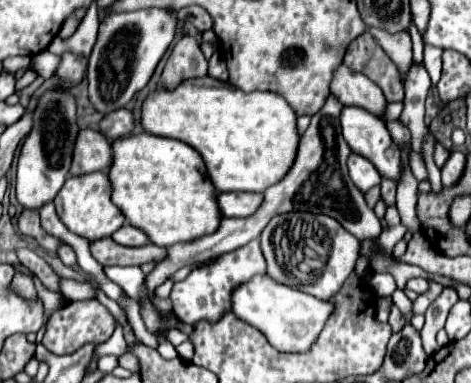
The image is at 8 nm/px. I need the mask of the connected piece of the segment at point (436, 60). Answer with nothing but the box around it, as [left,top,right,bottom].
[423,45,443,85]

